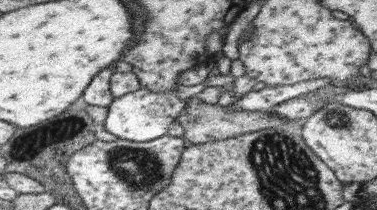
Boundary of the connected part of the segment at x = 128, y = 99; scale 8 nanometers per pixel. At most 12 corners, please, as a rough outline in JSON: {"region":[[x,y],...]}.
{"region":[[207,85],[115,98],[104,129],[135,143],[164,138]]}

